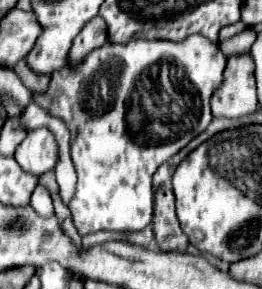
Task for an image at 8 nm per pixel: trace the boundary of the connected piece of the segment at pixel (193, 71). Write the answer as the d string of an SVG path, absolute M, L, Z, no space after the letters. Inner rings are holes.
M192 34L182 42L170 42L170 40L132 40L128 44L104 44L104 48L94 50L84 64L80 64L78 68L70 68L64 66L62 70L52 74L50 80L50 88L46 94L34 94L34 102L40 104L48 114L64 120L64 124L70 130L72 136L72 160L78 172L78 184L76 184L76 192L74 198L70 200L70 210L72 210L72 218L74 218L74 226L78 228L80 234L90 234L90 232L98 232L98 230L116 230L116 232L128 232L128 230L142 230L150 220L152 220L152 174L156 172L156 168L160 164L164 164L168 158L172 158L178 150L182 150L190 140L194 140L200 132L204 132L204 128L208 128L210 120L212 120L212 112L210 112L210 98L216 92L216 88L224 82L224 68L226 68L226 56L220 52L216 42L210 42L208 38L200 36L200 34ZM168 66L168 92L160 86L158 74L160 68ZM142 80L152 80L152 112L144 106L142 98L144 98L144 88L142 88Z

